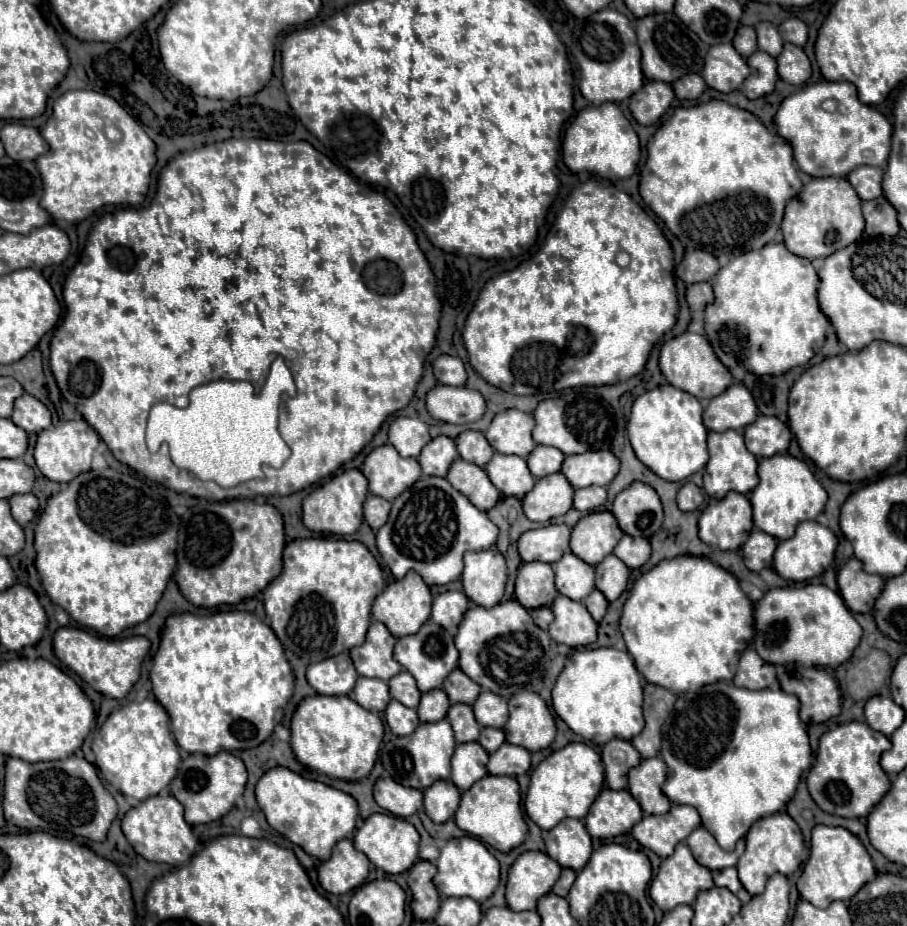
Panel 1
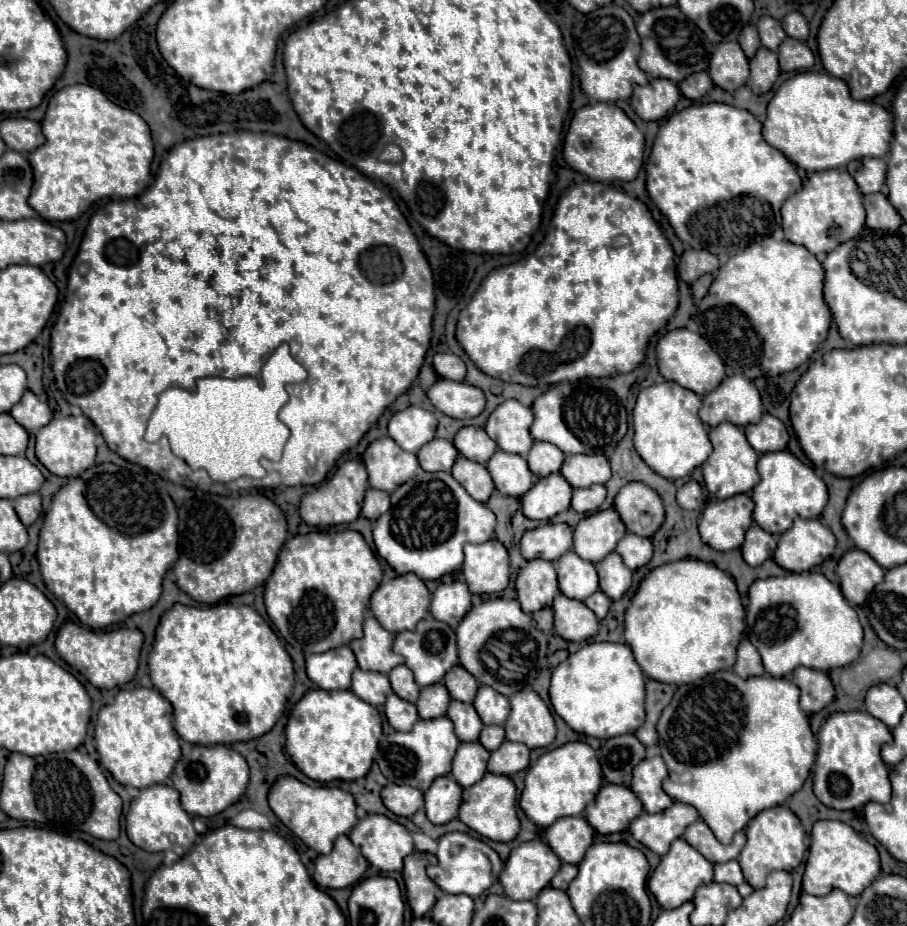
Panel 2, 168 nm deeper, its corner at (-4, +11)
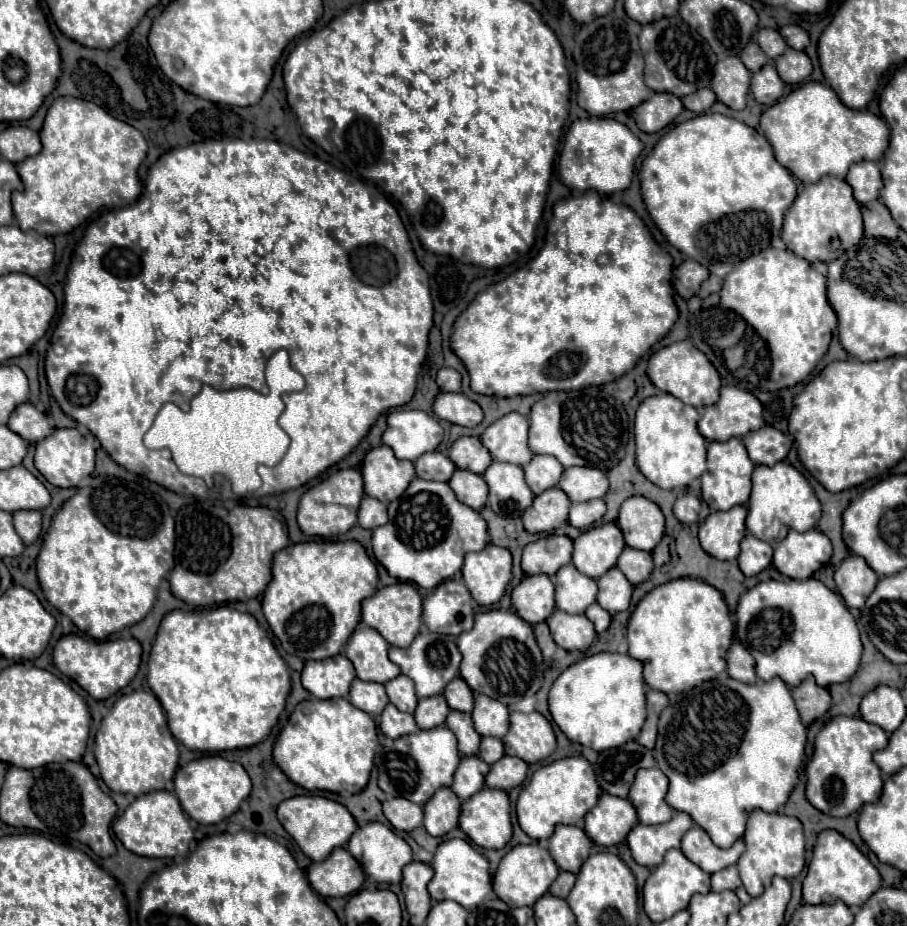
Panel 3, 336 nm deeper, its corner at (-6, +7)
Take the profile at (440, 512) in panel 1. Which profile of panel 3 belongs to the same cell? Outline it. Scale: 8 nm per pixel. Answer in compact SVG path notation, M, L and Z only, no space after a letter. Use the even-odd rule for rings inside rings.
M414 478L408 490L420 492L414 496L400 496L388 504L390 522L374 530L372 552L392 578L432 590L462 568L468 550L480 550L488 544L488 528L476 510L456 500L446 482Z

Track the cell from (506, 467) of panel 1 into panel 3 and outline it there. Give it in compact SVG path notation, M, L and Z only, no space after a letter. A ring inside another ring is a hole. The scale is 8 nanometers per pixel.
M492 462L482 474L488 484L486 506L500 516L522 516L532 504L534 496L528 484L524 484L524 472L516 464Z

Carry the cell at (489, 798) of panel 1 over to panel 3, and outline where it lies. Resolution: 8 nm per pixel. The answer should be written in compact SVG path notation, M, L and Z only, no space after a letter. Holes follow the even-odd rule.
M482 788L476 796L464 800L462 812L460 812L460 828L474 844L478 844L482 848L504 848L512 836L508 794L504 790Z

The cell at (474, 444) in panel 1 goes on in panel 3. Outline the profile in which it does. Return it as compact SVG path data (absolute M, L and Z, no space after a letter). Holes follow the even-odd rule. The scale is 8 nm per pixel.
M462 436L458 438L450 448L450 460L460 470L470 470L474 474L484 474L484 470L492 464L492 456L488 456L488 450L480 444L480 438Z

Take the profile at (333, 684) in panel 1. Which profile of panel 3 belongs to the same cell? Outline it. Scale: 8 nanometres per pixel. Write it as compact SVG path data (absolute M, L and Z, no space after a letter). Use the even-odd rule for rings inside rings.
M342 654L326 660L310 660L302 670L302 686L320 700L346 698L354 678L352 662Z

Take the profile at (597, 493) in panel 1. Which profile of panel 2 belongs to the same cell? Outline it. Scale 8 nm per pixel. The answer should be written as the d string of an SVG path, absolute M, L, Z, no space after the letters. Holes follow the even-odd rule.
M594 484L590 488L574 488L572 508L576 512L596 512L604 500L606 488L602 484Z

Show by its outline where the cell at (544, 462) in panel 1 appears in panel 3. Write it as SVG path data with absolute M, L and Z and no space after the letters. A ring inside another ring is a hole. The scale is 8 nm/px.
M534 456L524 466L526 484L534 494L542 494L548 488L554 488L562 476L564 468L554 456Z

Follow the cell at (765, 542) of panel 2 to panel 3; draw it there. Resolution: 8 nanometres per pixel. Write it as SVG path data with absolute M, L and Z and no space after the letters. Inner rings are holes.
M746 534L740 542L738 566L744 576L756 576L766 570L772 562L772 546L764 540L756 540L752 534Z

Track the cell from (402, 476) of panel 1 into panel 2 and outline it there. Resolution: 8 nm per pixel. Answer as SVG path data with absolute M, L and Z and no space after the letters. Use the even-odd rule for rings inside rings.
M390 436L370 442L362 460L370 486L384 492L394 492L398 484L410 480L418 470L418 456L402 450Z

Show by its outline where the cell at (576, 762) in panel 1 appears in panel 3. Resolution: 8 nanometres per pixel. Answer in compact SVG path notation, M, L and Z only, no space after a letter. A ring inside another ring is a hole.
M570 756L556 760L548 766L538 768L532 774L528 786L520 792L516 802L518 824L532 840L550 838L558 824L580 826L584 814L596 804L598 796L600 796L600 786L596 784L596 776L586 758Z

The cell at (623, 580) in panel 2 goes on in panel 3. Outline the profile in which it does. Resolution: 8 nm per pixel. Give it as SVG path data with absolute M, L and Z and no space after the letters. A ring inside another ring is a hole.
M610 568L604 576L596 580L598 584L598 604L608 612L616 614L630 606L630 596L634 586L626 580L626 576L618 568Z

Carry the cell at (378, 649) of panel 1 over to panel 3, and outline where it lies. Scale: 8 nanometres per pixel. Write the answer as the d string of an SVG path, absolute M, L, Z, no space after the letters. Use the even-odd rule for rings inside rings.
M356 628L350 636L344 656L354 664L356 676L364 682L386 684L400 674L400 668L388 660L386 640L372 628Z

